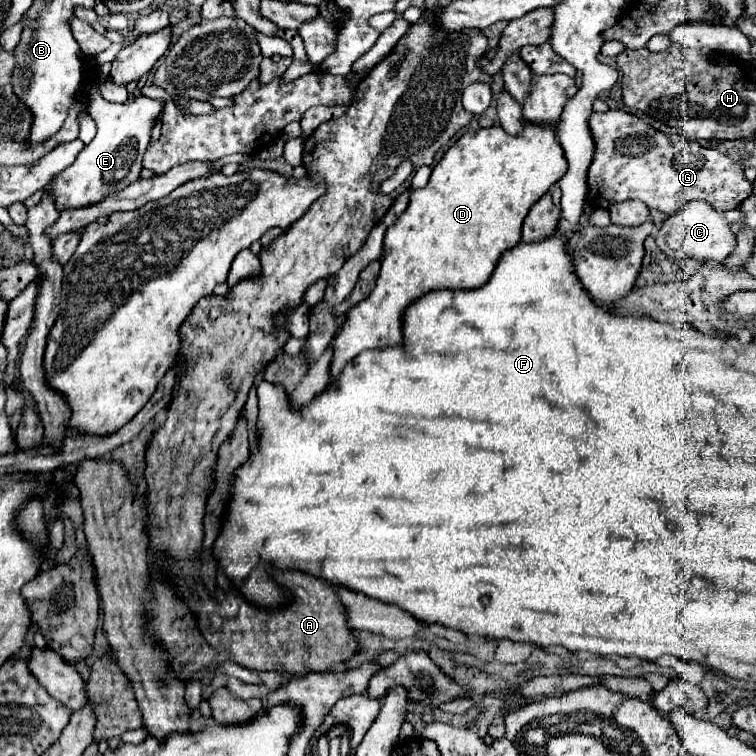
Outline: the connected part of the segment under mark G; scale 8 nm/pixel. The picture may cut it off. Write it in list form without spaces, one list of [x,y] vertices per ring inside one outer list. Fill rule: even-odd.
[[[610,109],[606,113],[592,113],[588,119],[596,151],[592,165],[588,169],[588,205],[594,209],[610,209],[610,205],[640,199],[650,209],[656,209],[660,213],[672,215],[678,213],[684,203],[690,203],[694,199],[704,199],[712,203],[714,209],[730,211],[736,209],[752,191],[752,185],[744,179],[744,171],[738,163],[734,163],[730,157],[718,153],[716,149],[706,149],[698,145],[696,141],[690,141],[684,135],[666,135],[650,127],[646,121],[642,121],[636,115]]]

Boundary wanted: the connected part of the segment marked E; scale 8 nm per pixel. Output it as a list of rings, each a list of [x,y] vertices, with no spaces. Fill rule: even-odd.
[[[94,81],[90,85],[88,99],[88,113],[94,117],[98,133],[76,157],[76,161],[48,183],[48,189],[52,191],[50,195],[54,197],[58,211],[96,205],[114,191],[122,191],[130,183],[138,181],[142,171],[142,157],[150,143],[152,121],[160,115],[164,107],[162,99],[150,99],[144,95],[134,97],[122,105],[110,103],[100,93],[100,81]]]

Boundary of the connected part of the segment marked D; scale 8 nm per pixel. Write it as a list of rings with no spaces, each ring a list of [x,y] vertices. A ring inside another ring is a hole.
[[[526,121],[524,131],[518,137],[508,135],[502,127],[466,131],[432,169],[428,185],[412,193],[408,209],[398,217],[396,225],[386,231],[382,251],[384,261],[376,287],[346,313],[332,343],[334,355],[330,363],[330,383],[336,381],[344,365],[364,349],[404,345],[404,311],[422,295],[440,289],[478,289],[488,283],[502,253],[520,241],[522,219],[528,209],[566,173],[566,167],[554,129],[544,129]]]

